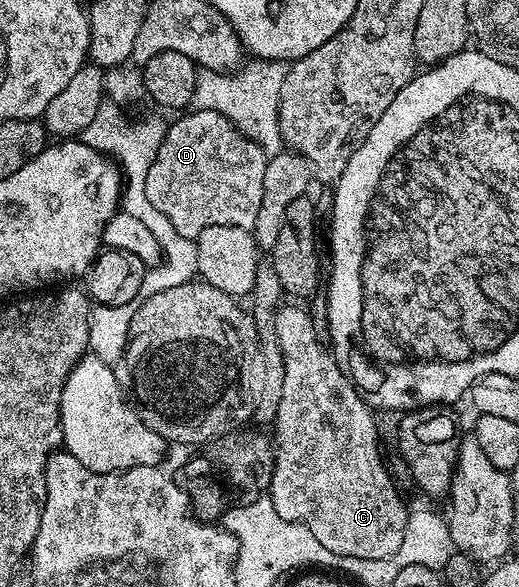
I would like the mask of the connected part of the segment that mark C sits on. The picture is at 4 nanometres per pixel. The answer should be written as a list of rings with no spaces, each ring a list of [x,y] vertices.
[[[283,305],[274,316],[276,336],[280,336],[280,348],[284,352],[284,392],[280,392],[280,408],[272,423],[274,471],[272,472],[268,497],[272,500],[276,512],[280,512],[280,516],[284,516],[284,520],[302,523],[309,532],[316,536],[317,540],[320,540],[321,544],[328,548],[329,552],[334,552],[336,556],[356,557],[361,560],[384,560],[392,557],[400,548],[401,540],[404,539],[408,507],[406,508],[405,500],[398,495],[398,490],[394,487],[396,482],[388,469],[388,462],[386,466],[385,460],[382,459],[382,450],[378,447],[378,426],[374,423],[375,411],[367,406],[361,394],[358,393],[358,389],[343,374],[336,364],[333,353],[328,349],[327,343],[323,339],[322,342],[318,339],[318,330],[314,327],[313,320],[298,307],[301,305],[290,305],[294,306]]]

